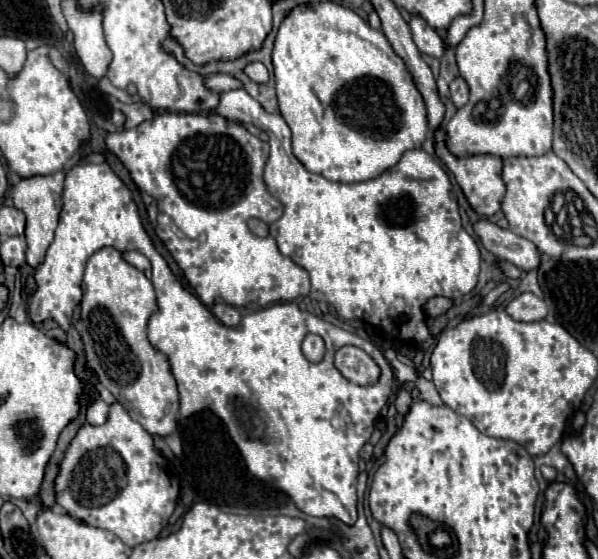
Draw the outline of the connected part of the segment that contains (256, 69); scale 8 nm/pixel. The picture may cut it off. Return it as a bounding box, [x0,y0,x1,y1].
[246,62,268,84]

